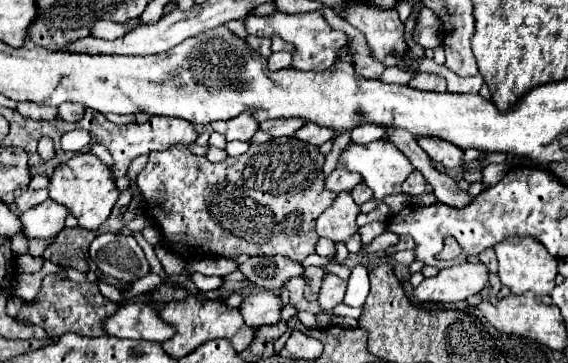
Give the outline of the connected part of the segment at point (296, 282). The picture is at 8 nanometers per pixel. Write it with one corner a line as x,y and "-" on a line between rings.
301,276
291,278
291,280
285,284
285,288
289,290
289,298
291,298
291,302
297,306
297,310
307,310
307,312
311,312
311,314
321,312
321,306
319,306
317,302
309,302
309,300
305,300
305,296
303,296
305,280
303,280

